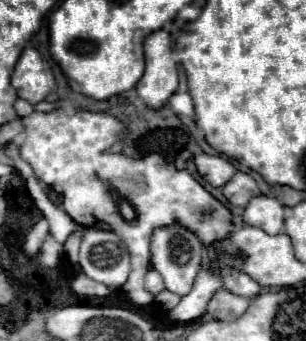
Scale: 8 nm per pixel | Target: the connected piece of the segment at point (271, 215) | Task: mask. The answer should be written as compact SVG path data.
M255 196L245 208L243 220L251 226L265 230L267 234L279 234L285 222L285 206L275 198Z

